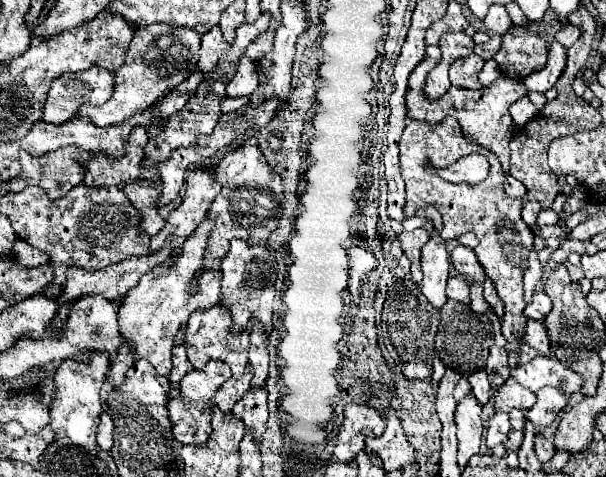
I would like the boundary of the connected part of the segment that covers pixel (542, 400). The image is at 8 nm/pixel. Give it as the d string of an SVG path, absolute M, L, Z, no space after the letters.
M544 387L536 391L536 403L526 413L526 417L532 421L534 427L550 427L564 407L566 407L566 395L560 393L558 389Z

